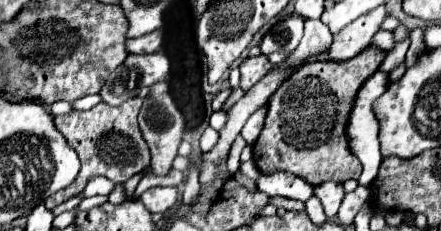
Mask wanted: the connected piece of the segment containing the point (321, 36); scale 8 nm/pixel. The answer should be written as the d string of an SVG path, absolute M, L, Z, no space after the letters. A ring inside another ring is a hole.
M306 19L304 22L304 37L302 37L300 45L282 63L272 67L270 73L278 71L280 67L284 67L288 63L298 63L298 61L304 61L312 55L326 53L332 47L332 41L334 41L334 37L330 35L328 27L320 19Z

